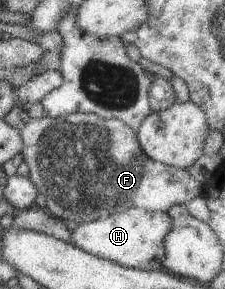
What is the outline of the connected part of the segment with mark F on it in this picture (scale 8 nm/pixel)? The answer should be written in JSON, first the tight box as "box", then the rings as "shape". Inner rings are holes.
{"box":[20,113,203,223],"shape":[[[70,113],[58,118],[29,118],[20,132],[23,139],[20,153],[29,167],[31,181],[35,183],[37,191],[45,195],[45,209],[63,220],[85,223],[125,211],[129,207],[167,212],[173,205],[185,204],[202,195],[203,185],[191,177],[186,168],[159,163],[147,157],[136,138],[136,131],[119,119],[104,120],[88,113]]]}

